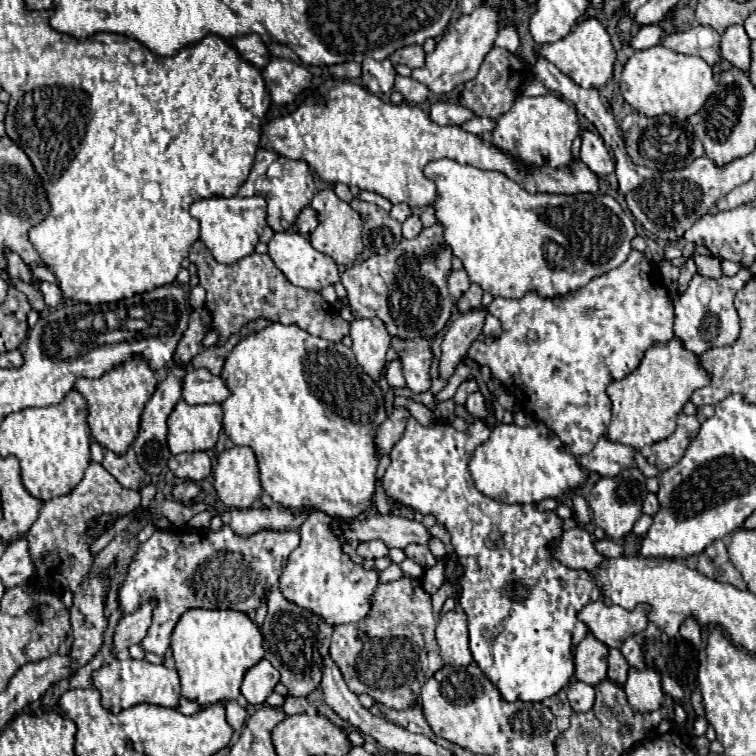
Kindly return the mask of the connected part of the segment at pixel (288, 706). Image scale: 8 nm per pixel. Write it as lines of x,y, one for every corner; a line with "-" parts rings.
288,695
284,705
282,705
282,711
286,715
296,715
296,713
304,713
306,707
308,707
306,697
292,697
292,695

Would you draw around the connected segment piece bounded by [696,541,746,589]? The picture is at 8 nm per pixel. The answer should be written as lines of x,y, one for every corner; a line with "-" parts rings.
722,541
712,543
710,547
706,547
700,555
698,555
698,565
696,569
702,575
708,575
720,583
730,583
738,589
746,589
742,575
736,571
736,567
730,563
728,555
726,555
726,547

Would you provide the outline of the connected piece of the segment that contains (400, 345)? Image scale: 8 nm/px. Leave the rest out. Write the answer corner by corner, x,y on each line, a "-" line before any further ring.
392,337
390,347
396,351
398,361
402,363
402,373
406,379
406,389
412,393
430,391
430,365
432,365
432,347
428,337
402,339

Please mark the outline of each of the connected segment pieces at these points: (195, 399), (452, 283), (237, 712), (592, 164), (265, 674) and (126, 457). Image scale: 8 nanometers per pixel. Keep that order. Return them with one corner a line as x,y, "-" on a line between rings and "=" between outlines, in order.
190,369
182,381
182,399
188,405
208,405
222,403
228,397
224,381
210,371
=
464,269
450,273
450,277
448,277
448,289
450,289
450,295
454,299
458,299
462,293
466,293
468,287
470,287
470,279
468,279
468,273
=
226,701
224,709
226,709
228,723
232,723
232,729
240,731
242,723
244,723
244,707
240,707
236,701
=
582,131
582,149
580,161
588,165
588,169
600,177
614,173
614,155
604,145
602,137
592,131
=
262,659
252,669
246,671
242,683
242,695
250,705
262,705
266,697
274,691
278,681
280,681
280,673
266,659
=
128,449
124,455
114,455
112,451
106,451
102,467
126,489
140,491
144,481
144,471
136,463
136,455
132,449

